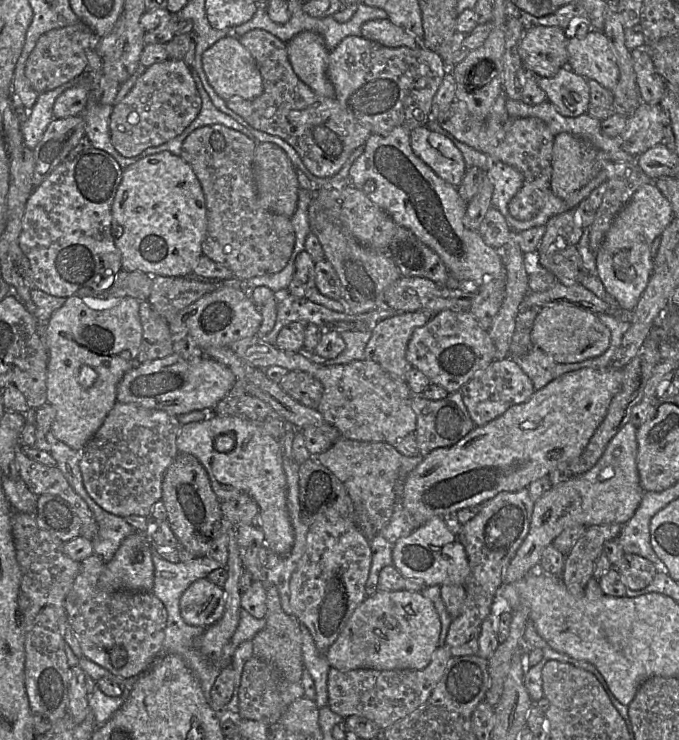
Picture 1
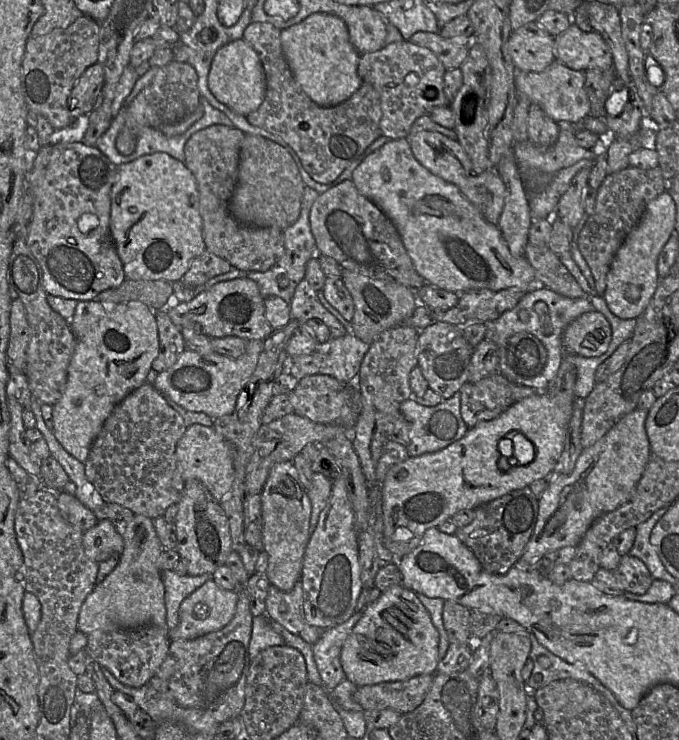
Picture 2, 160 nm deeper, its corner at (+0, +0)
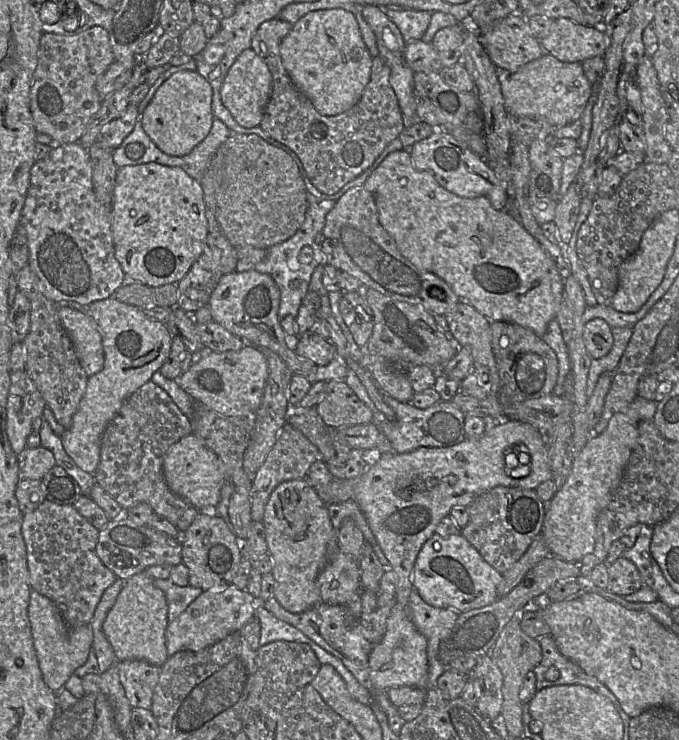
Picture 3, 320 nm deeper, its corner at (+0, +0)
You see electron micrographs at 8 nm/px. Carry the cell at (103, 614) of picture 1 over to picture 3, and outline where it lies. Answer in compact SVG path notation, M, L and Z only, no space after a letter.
M143 660L116 661L120 682L132 708L151 709L160 668Z

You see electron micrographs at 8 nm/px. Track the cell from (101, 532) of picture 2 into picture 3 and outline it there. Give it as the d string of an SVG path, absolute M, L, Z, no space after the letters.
M127 517L109 520L107 525L99 530L95 548L102 563L122 580L127 580L153 565L175 566L182 563L181 550L182 547L177 538L148 526L136 525Z

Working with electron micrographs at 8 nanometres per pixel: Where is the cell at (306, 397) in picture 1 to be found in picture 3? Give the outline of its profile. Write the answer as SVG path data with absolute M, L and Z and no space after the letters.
M330 380L322 400L315 406L324 423L333 428L373 422L372 411L342 380Z

